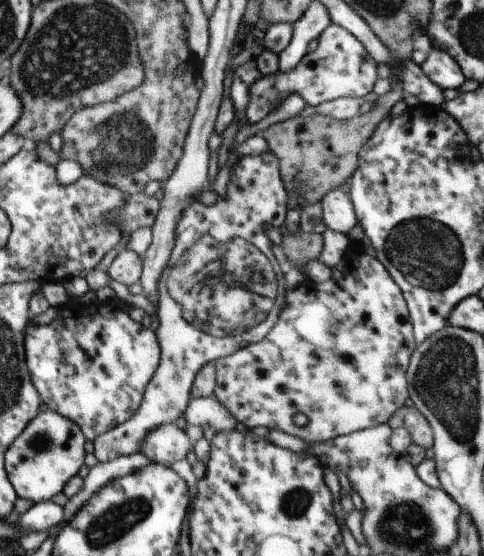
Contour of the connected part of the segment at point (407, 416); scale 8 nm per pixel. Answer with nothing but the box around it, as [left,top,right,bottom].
[386,405,433,450]

